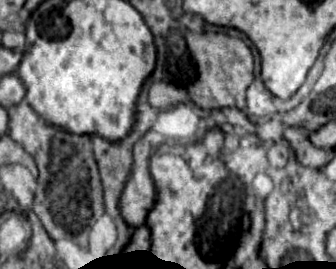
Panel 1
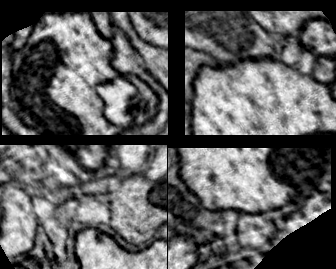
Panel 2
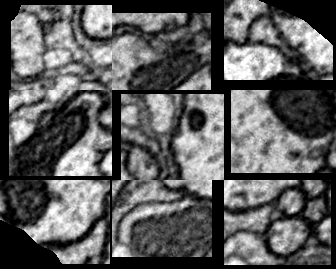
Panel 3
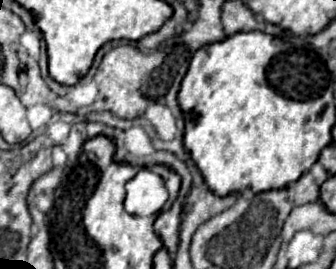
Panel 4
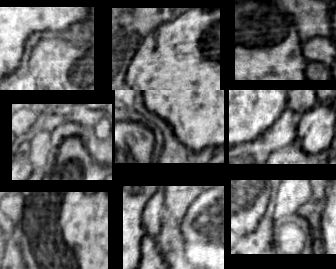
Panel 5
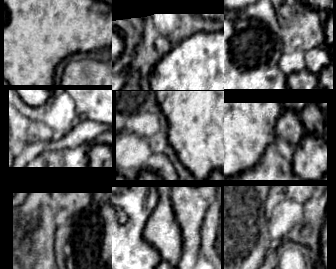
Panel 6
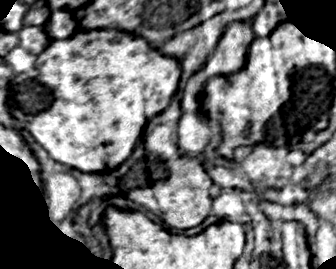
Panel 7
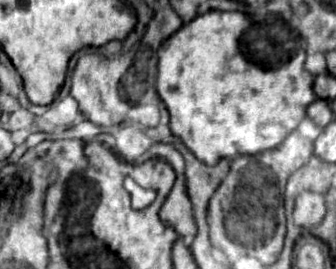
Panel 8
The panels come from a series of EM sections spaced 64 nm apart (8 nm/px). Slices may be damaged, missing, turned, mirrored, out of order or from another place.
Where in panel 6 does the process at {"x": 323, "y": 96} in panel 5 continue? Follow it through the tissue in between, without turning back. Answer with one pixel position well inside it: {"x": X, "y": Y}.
{"x": 313, "y": 118}

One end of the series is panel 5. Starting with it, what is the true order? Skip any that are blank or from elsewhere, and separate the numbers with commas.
5, 3, 4, 2, 8, 6, 7, 1

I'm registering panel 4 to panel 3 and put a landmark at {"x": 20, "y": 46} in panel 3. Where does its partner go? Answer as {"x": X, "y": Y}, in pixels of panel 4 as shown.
{"x": 0, "y": 117}

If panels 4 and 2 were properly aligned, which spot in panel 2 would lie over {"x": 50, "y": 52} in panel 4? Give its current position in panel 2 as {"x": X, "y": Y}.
{"x": 80, "y": 267}

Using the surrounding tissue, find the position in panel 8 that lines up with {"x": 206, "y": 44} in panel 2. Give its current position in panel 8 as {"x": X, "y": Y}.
{"x": 230, "y": 183}

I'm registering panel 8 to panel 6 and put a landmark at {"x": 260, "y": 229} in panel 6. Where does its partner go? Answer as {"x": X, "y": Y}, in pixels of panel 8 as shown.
{"x": 280, "y": 217}

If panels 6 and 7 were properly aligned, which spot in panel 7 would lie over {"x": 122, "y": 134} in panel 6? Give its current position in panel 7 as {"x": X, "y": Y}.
{"x": 188, "y": 154}

